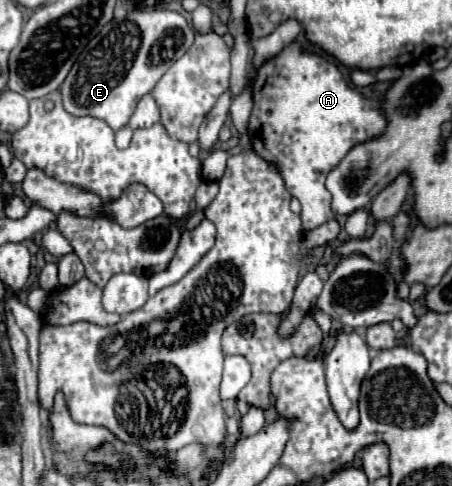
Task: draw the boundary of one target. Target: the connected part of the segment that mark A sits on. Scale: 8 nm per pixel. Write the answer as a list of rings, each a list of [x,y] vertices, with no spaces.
[[[290,43],[280,55],[274,59],[268,59],[254,81],[254,111],[250,117],[250,131],[252,131],[252,147],[254,151],[274,163],[286,183],[286,189],[290,195],[294,195],[302,205],[302,225],[304,229],[314,229],[330,219],[334,219],[334,213],[330,209],[330,193],[324,187],[326,175],[334,165],[340,163],[344,153],[352,149],[352,145],[358,145],[360,141],[366,141],[368,137],[376,137],[384,133],[386,121],[380,115],[378,109],[370,107],[366,109],[366,99],[356,89],[348,87],[342,73],[334,63],[328,63],[320,55],[302,53],[296,43]]]

